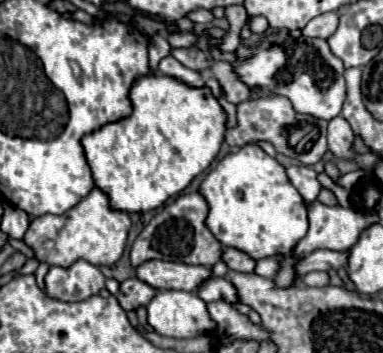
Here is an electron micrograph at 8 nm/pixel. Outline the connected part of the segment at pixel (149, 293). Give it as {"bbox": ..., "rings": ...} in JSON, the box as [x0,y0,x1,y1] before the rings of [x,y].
{"bbox":[115,277,157,311],"rings":[[[131,277],[131,279],[127,279],[127,281],[121,283],[121,289],[119,289],[119,293],[115,297],[117,297],[119,305],[125,311],[135,311],[135,309],[147,305],[155,297],[155,293],[157,291],[151,285],[143,283],[137,277]]]}

